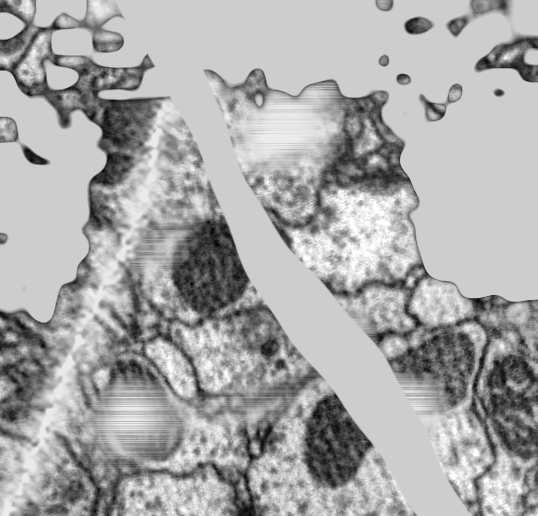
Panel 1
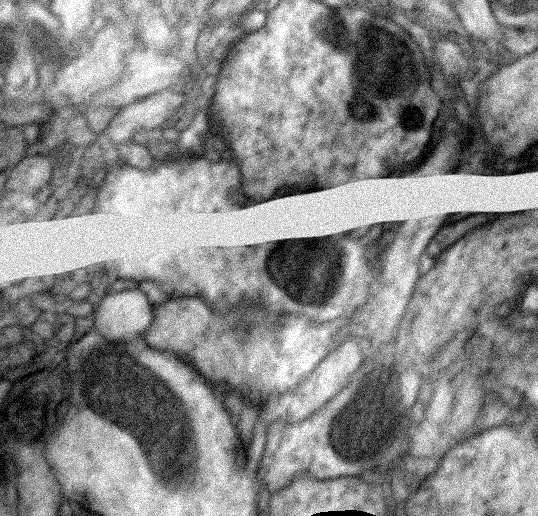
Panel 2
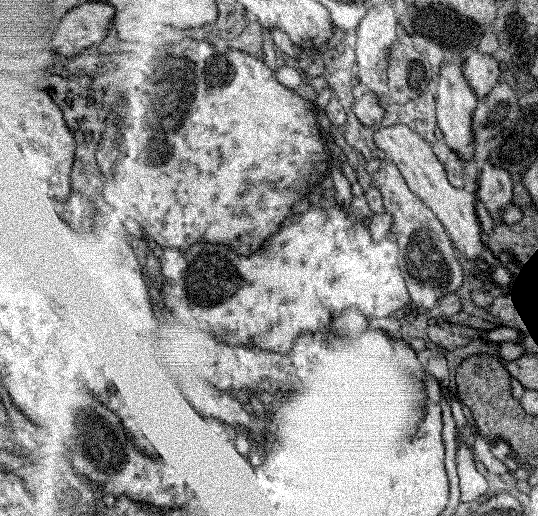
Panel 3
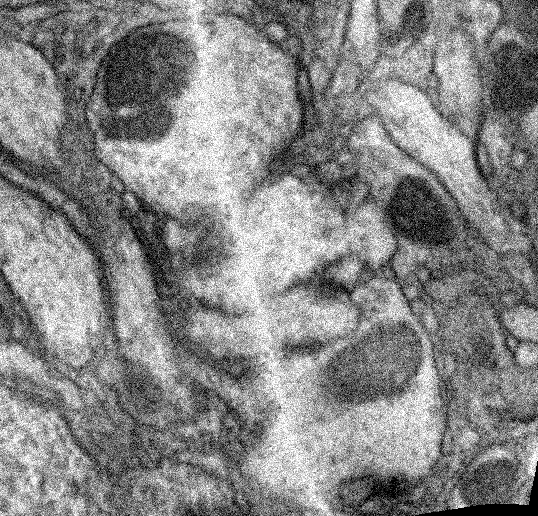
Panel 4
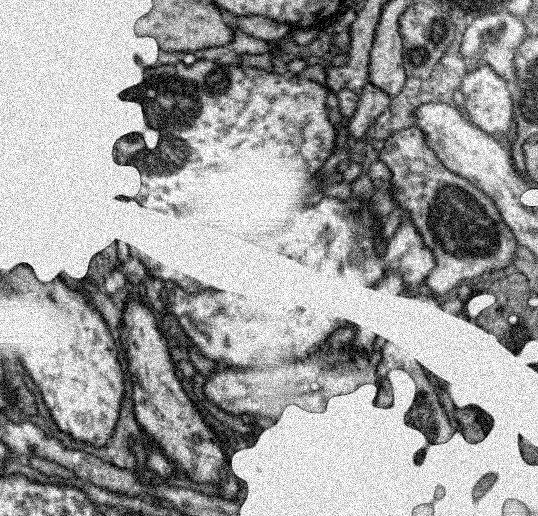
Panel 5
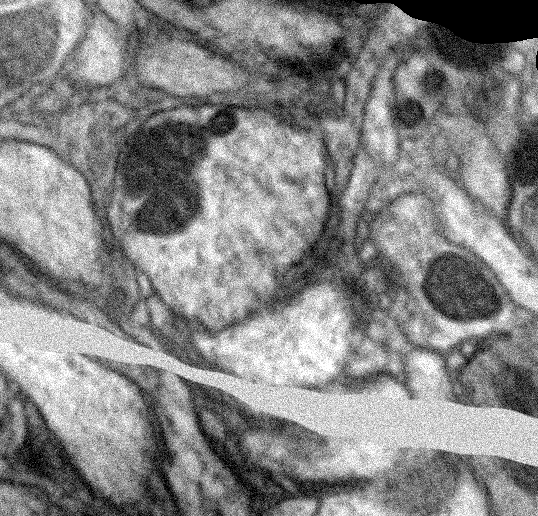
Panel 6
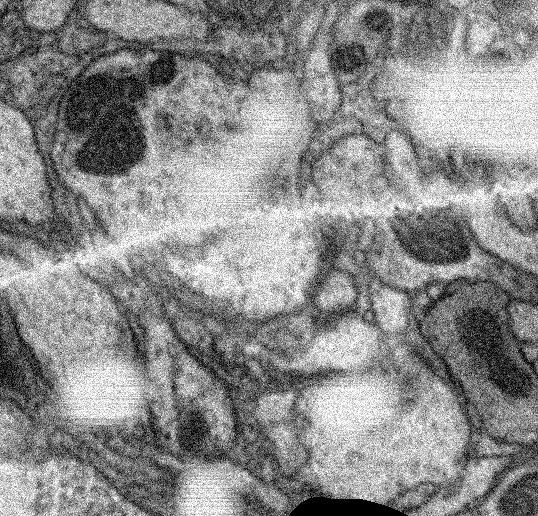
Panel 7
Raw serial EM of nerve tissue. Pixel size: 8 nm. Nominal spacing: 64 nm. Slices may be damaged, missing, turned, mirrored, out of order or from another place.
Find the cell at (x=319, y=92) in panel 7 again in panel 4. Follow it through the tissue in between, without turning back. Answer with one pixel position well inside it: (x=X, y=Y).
(x=363, y=31)

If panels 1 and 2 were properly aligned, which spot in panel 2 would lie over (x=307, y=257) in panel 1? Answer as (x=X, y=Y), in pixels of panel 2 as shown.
(x=251, y=270)

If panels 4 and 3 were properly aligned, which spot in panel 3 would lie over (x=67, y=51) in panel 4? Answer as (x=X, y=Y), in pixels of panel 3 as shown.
(x=75, y=95)

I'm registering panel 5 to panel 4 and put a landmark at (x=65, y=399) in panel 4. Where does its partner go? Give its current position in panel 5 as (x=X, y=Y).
(x=82, y=472)

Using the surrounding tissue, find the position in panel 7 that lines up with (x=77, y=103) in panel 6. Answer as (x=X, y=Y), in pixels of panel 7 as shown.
(x=18, y=50)

